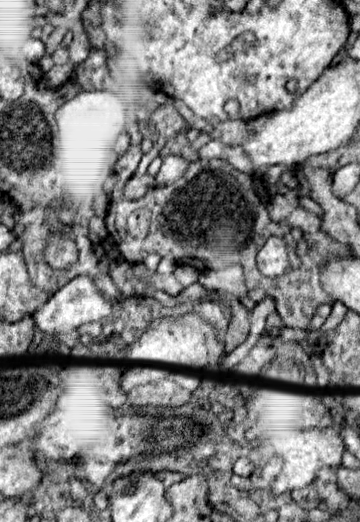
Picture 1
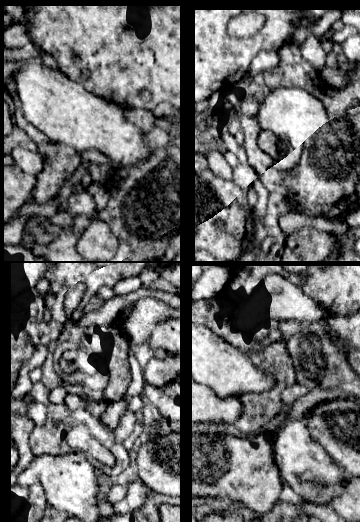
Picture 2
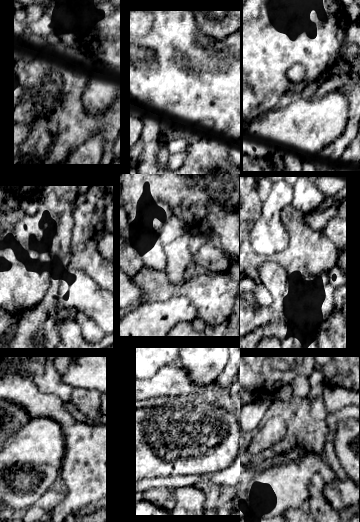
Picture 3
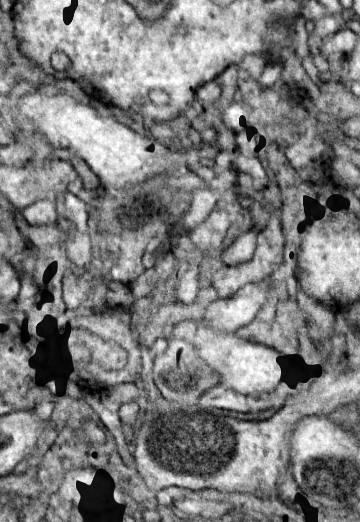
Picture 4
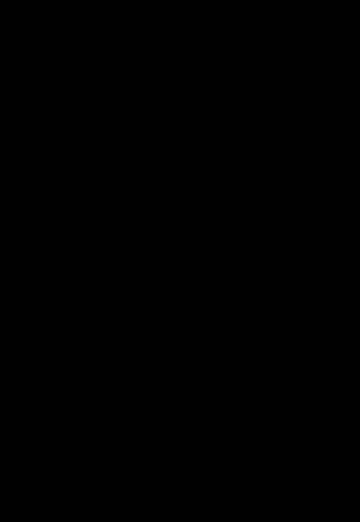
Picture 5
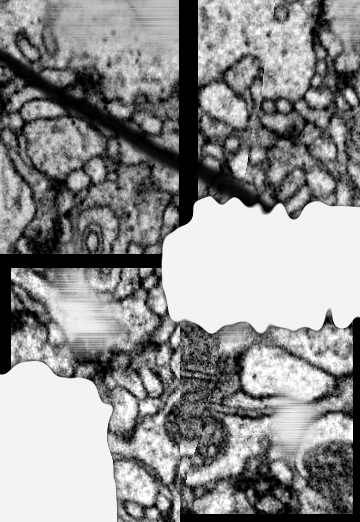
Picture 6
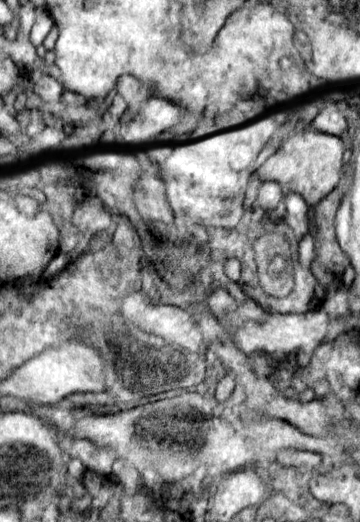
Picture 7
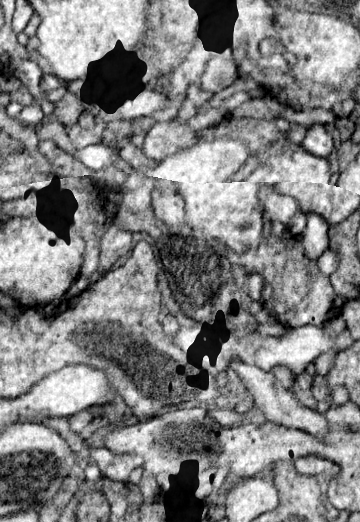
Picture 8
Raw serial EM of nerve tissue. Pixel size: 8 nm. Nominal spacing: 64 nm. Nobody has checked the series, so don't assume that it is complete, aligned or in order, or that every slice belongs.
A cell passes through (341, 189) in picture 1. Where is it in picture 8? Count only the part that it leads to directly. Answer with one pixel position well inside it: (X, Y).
(319, 143)

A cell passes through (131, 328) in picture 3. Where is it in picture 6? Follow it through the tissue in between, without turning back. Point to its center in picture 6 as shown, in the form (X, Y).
(266, 371)

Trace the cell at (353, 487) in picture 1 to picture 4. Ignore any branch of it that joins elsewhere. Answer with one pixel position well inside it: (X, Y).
(26, 485)

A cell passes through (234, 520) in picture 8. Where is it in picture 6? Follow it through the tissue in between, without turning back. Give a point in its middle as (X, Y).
(125, 480)

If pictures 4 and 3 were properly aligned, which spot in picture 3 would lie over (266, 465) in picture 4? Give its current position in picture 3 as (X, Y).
(81, 468)

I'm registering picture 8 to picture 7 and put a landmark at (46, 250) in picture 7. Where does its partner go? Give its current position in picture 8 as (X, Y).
(68, 274)

